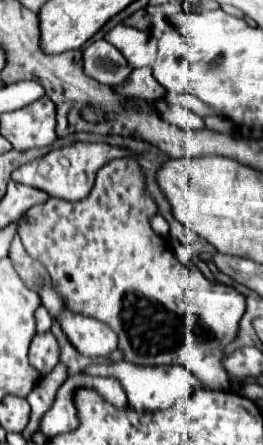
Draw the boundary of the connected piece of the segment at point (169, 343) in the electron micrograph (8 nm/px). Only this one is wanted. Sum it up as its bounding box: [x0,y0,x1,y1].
[18,157,246,391]

